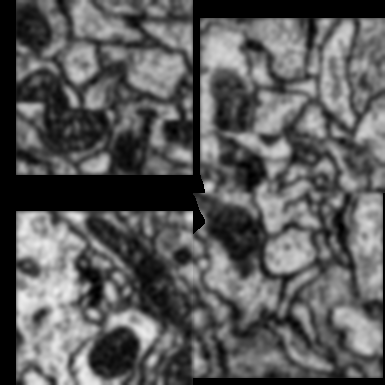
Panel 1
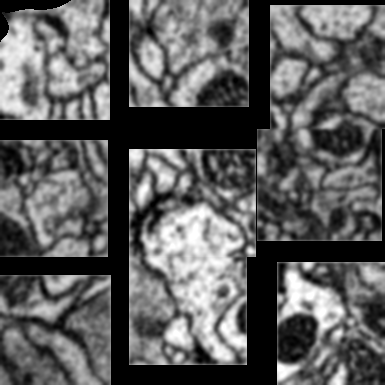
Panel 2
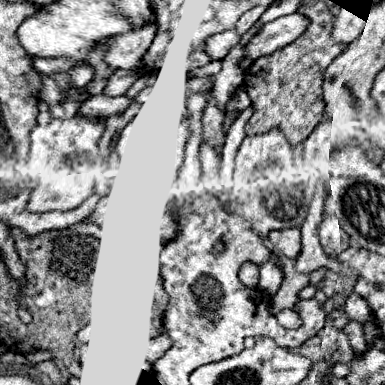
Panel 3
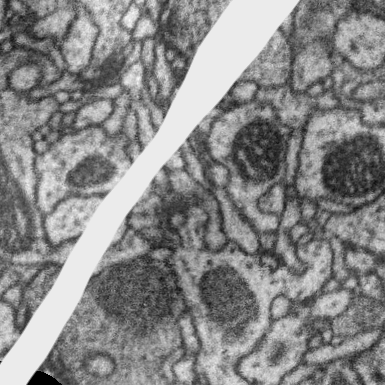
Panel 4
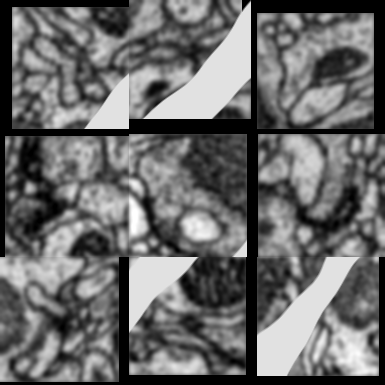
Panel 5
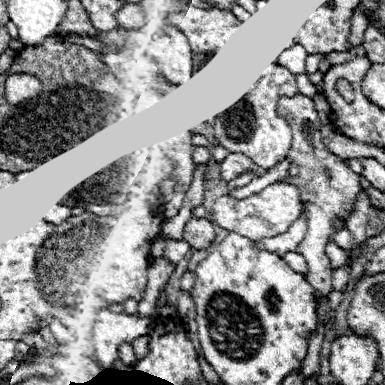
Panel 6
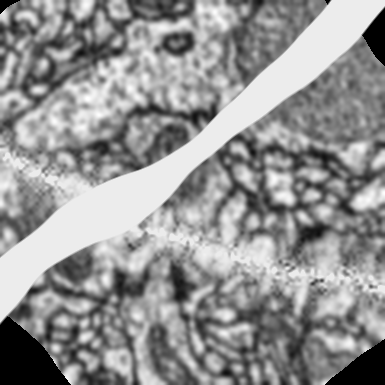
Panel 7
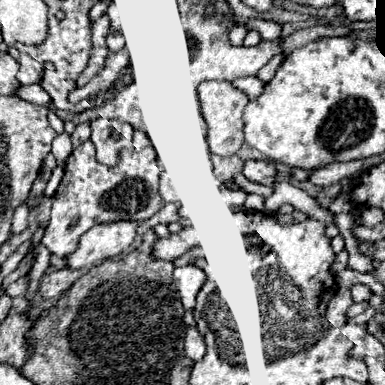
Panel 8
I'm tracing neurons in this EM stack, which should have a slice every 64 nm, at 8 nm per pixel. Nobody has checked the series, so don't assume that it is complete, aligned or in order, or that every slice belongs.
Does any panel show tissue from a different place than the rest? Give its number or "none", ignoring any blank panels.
7

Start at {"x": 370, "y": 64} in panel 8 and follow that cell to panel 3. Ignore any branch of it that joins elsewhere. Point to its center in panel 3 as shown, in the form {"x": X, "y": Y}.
{"x": 352, "y": 195}

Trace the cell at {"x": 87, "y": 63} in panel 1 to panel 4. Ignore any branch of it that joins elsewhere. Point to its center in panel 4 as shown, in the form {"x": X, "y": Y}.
{"x": 317, "y": 14}

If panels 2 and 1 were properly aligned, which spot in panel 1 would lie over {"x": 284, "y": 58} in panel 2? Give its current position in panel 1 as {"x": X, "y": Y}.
{"x": 76, "y": 35}

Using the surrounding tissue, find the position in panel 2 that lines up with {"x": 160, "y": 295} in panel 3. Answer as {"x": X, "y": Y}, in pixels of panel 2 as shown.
{"x": 159, "y": 274}

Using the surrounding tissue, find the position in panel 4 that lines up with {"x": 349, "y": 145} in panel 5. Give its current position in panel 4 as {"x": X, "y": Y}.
{"x": 127, "y": 15}

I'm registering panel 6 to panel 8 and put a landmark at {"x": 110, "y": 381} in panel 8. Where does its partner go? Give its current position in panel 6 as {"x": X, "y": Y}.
{"x": 21, "y": 113}

